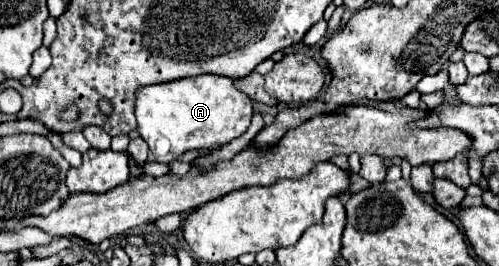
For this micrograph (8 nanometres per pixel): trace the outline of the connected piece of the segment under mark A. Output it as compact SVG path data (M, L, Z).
M204 74L204 76L194 76L194 78L172 80L170 84L152 84L136 92L136 120L138 120L136 130L140 138L150 146L150 152L154 154L156 162L170 164L172 160L180 158L188 150L202 150L216 144L224 146L230 140L244 134L254 116L252 104L254 102L248 96L244 96L226 76Z

